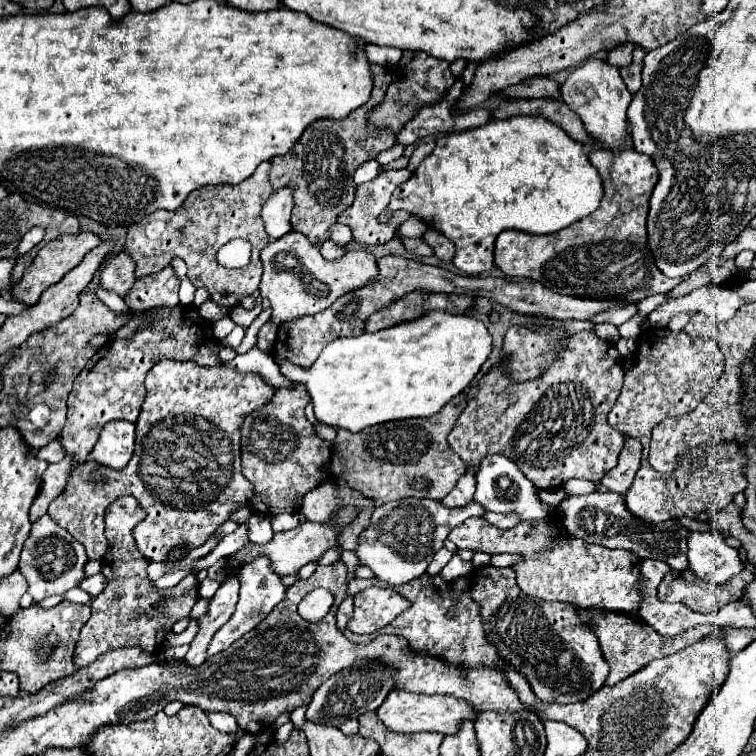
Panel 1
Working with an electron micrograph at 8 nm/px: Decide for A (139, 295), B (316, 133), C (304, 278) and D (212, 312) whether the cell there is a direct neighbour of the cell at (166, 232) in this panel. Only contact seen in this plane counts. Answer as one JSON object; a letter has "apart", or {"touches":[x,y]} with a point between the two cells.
{"A":{"touches":[153,273]},"B":{"touches":[268,176]},"C":{"touches":[261,263]},"D":{"touches":[220,303]}}

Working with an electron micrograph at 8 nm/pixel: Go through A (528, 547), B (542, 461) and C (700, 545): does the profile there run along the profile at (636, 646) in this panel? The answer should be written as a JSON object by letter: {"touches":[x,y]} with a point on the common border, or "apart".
{"A":{"touches":[617,612]},"B":"apart","C":"apart"}

